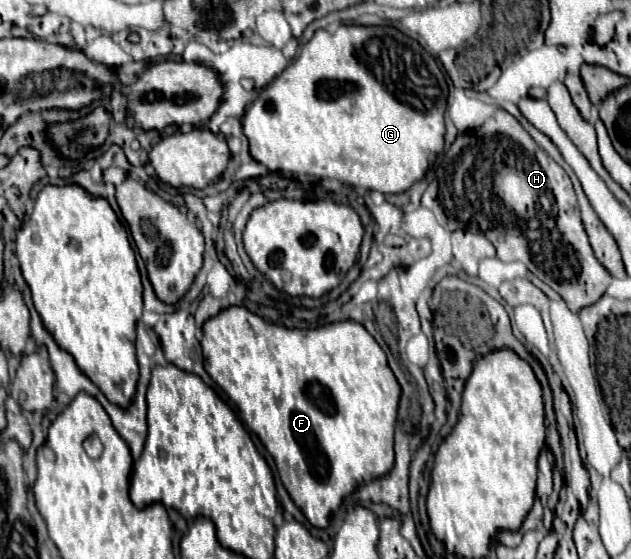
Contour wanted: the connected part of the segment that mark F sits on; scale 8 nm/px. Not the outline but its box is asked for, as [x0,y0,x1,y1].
[202,306,400,528]

